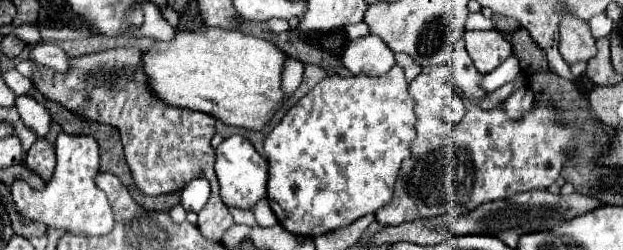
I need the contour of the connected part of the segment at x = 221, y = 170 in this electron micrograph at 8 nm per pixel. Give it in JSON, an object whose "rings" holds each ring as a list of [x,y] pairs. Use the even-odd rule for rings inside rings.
{"rings":[[[232,135],[224,139],[220,147],[216,147],[216,175],[220,181],[220,195],[226,205],[252,209],[258,199],[266,197],[268,161],[258,155],[254,145],[242,135]]]}

